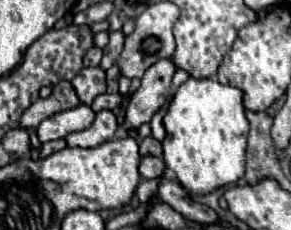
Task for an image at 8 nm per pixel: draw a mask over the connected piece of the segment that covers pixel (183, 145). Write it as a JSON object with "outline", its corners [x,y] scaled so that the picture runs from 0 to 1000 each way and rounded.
{"outline":[[[646,339],[605,391],[605,409],[577,461],[577,487],[564,504],[564,548],[570,548],[570,600],[557,617],[564,704],[584,739],[605,748],[619,800],[653,843],[715,843],[756,809],[811,800],[838,765],[845,591],[852,591],[859,539],[852,539],[845,478],[832,452],[832,391],[818,391],[790,365],[756,365],[749,348],[729,348],[729,339],[694,339],[694,348]]]}

